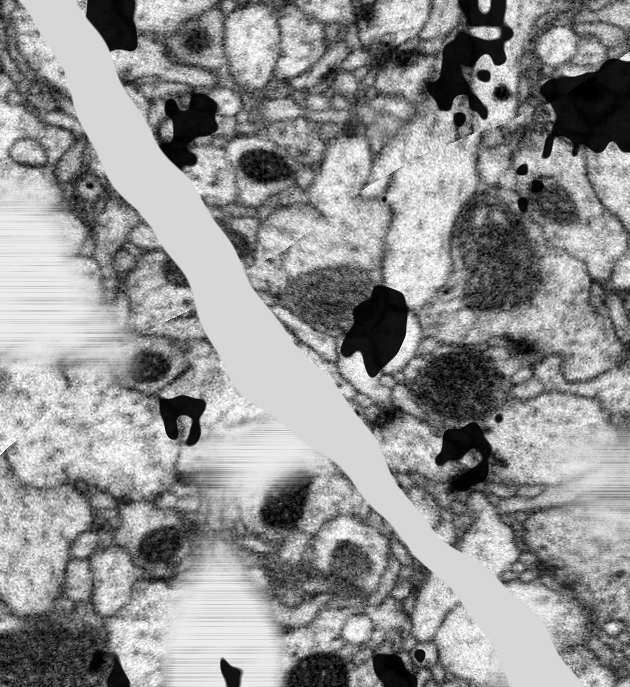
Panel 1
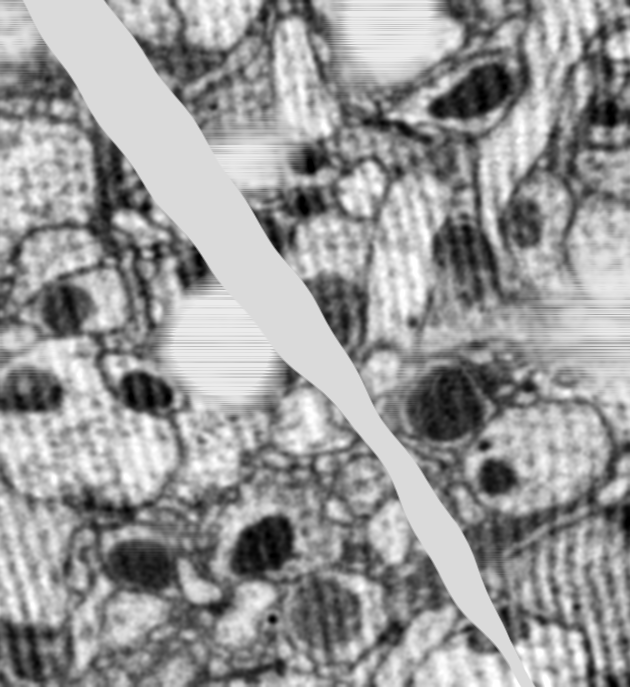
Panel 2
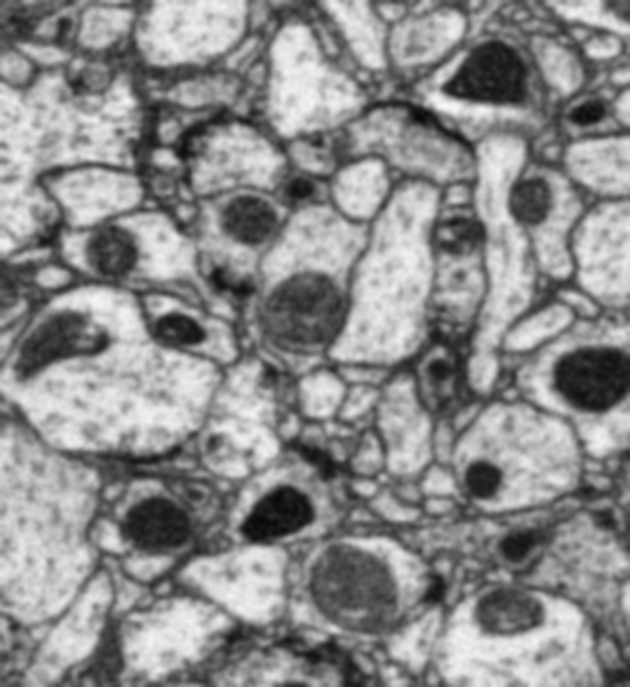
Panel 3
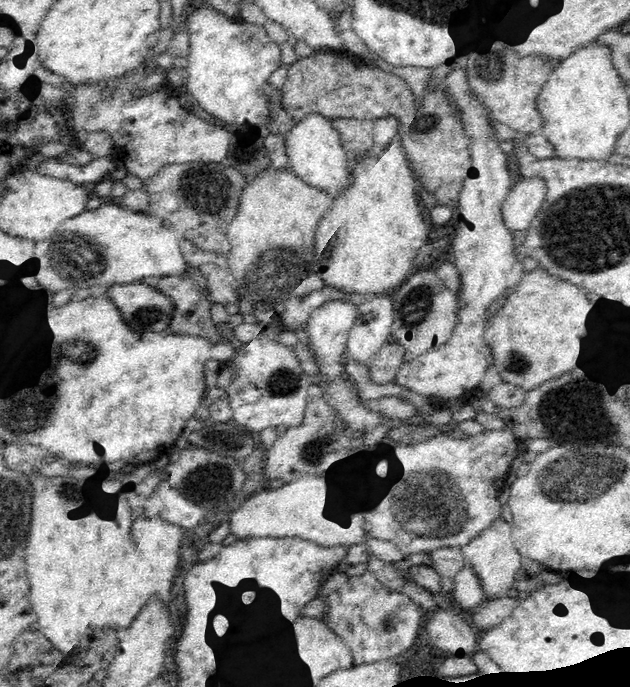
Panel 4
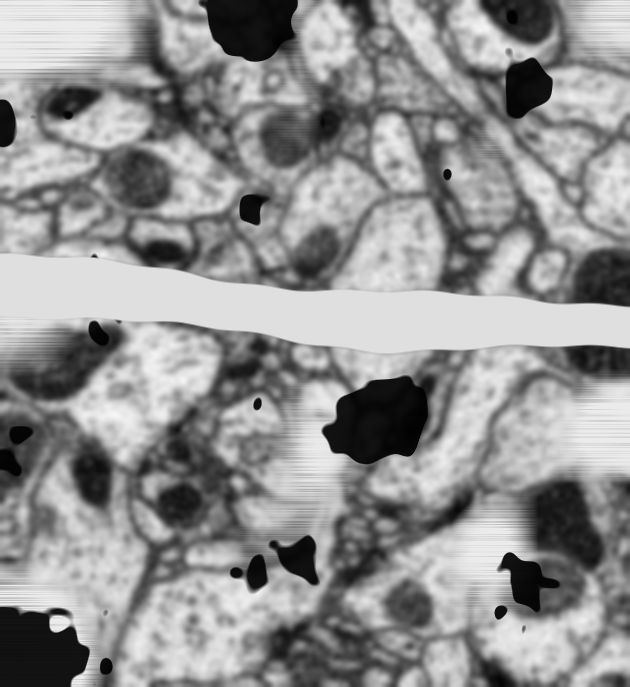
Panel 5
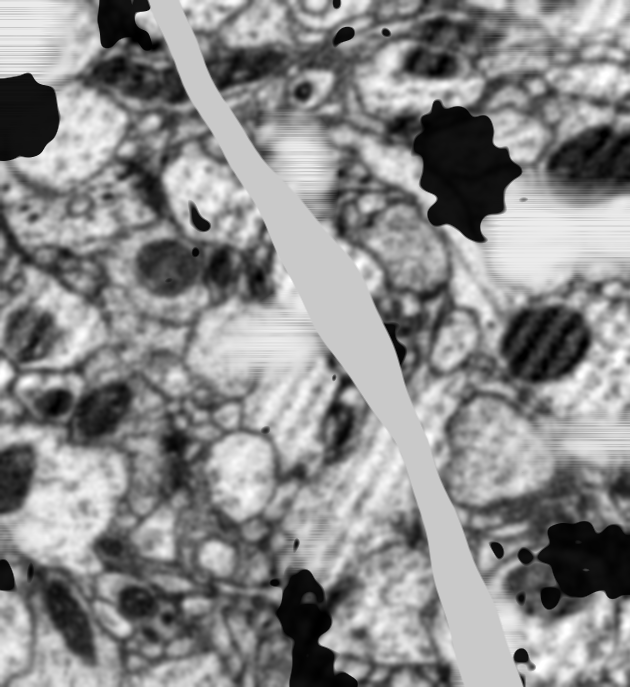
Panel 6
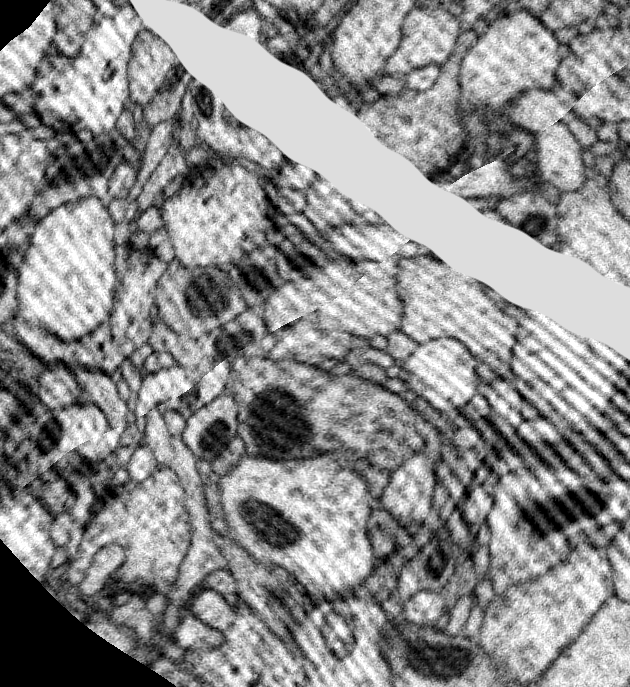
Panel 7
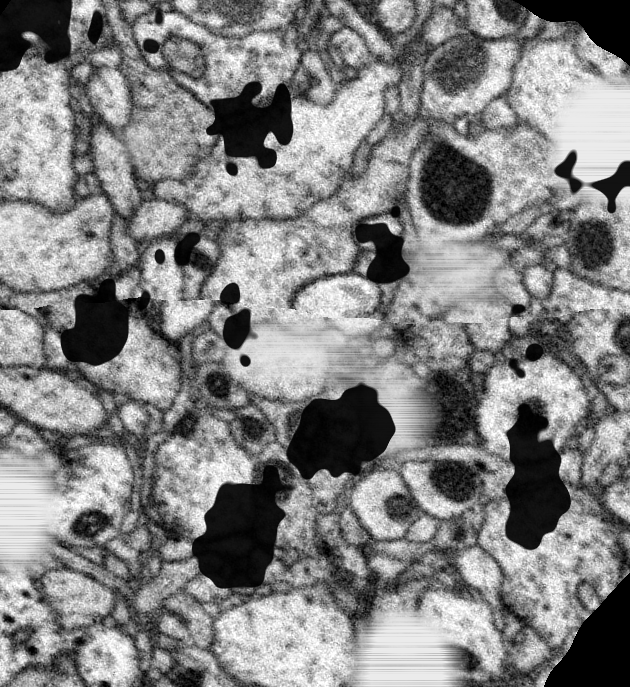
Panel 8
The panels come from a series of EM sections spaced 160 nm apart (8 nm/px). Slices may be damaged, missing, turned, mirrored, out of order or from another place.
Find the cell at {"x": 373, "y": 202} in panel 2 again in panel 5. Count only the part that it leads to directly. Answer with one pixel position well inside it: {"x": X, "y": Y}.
{"x": 393, "y": 153}

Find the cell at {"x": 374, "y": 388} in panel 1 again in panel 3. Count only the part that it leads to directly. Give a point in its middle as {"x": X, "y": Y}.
{"x": 320, "y": 392}

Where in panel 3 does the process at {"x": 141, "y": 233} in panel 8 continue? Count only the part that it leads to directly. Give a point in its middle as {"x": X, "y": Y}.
{"x": 551, "y": 320}

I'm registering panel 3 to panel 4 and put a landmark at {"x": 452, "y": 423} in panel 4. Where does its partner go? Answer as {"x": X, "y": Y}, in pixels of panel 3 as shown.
{"x": 404, "y": 532}

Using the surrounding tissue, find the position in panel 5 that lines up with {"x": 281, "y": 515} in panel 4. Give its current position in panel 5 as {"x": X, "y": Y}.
{"x": 241, "y": 560}

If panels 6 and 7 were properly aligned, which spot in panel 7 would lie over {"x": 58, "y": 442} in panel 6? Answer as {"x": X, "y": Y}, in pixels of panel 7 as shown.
{"x": 251, "y": 453}

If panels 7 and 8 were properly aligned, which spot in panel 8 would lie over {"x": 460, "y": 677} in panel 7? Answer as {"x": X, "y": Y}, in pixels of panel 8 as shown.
{"x": 596, "y": 239}

